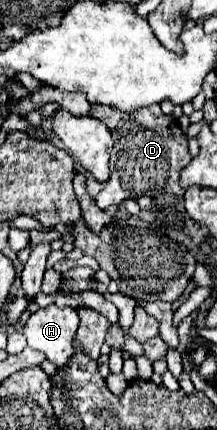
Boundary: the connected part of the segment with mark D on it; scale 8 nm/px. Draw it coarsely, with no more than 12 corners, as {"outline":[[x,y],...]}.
{"outline":[[109,108],[111,178],[101,210],[141,194],[185,194],[191,160],[177,120],[153,128]]}

